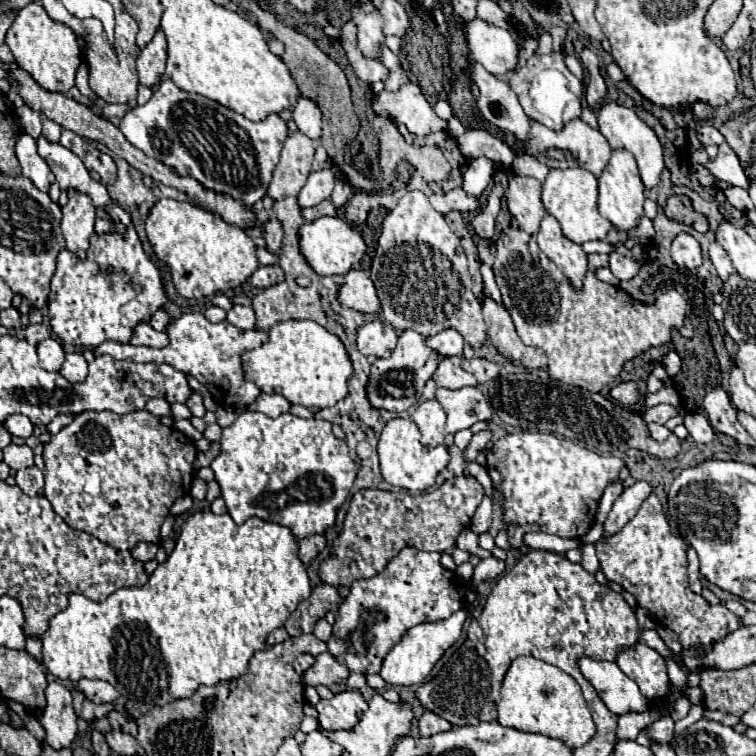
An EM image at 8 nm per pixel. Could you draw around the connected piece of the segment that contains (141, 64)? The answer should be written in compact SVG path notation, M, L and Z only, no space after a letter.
M158 29L154 39L140 49L136 65L138 65L140 83L156 87L166 69L166 35L162 33L162 29Z

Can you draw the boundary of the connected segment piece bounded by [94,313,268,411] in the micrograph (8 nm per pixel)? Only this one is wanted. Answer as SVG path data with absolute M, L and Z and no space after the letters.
M188 313L188 315L182 315L180 319L176 319L166 333L170 337L170 343L162 349L134 347L130 343L122 345L122 343L106 341L94 349L94 355L106 353L114 359L132 359L132 361L140 361L140 363L146 363L146 361L168 363L174 369L196 377L204 387L208 387L208 391L212 393L212 397L216 399L218 405L228 405L238 411L250 407L258 399L258 395L260 395L258 385L254 385L254 381L244 379L242 353L266 343L266 337L268 337L266 331L262 331L262 329L242 331L242 329L230 325L228 321L210 323L202 313Z

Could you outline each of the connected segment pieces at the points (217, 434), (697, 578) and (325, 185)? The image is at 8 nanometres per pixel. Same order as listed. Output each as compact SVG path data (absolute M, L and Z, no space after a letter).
M208 411L208 413L204 415L204 421L206 421L206 429L202 433L203 437L210 442L219 442L222 437L222 428L217 424L214 411Z
M692 547L688 549L688 577L690 577L690 589L694 593L700 593L702 591L702 575L698 569L698 555Z
M322 169L322 171L312 171L306 185L302 187L302 191L298 193L298 205L300 207L314 207L320 201L328 199L332 189L334 189L334 175L330 169Z

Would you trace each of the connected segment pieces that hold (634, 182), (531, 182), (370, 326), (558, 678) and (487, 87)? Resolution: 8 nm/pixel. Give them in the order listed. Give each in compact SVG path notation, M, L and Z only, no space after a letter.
M614 149L612 159L606 165L604 173L598 177L600 183L600 197L598 197L598 209L602 217L606 217L614 227L622 231L630 231L634 225L638 225L642 217L642 203L644 203L644 185L634 161L634 155L626 149Z
M510 175L506 203L522 231L534 235L540 229L546 209L542 205L542 183L538 179Z
M380 319L368 321L358 329L358 351L366 357L390 357L396 347L396 329Z
M518 657L512 661L502 689L498 707L498 723L504 727L512 727L528 733L542 733L548 737L556 737L564 741L570 749L578 749L588 743L596 729L592 721L592 713L582 697L580 685L556 665L534 657Z
M478 61L472 63L472 81L480 89L480 113L502 131L508 131L518 139L528 139L530 117L518 103L516 93L504 81L496 79L492 73L486 73Z

